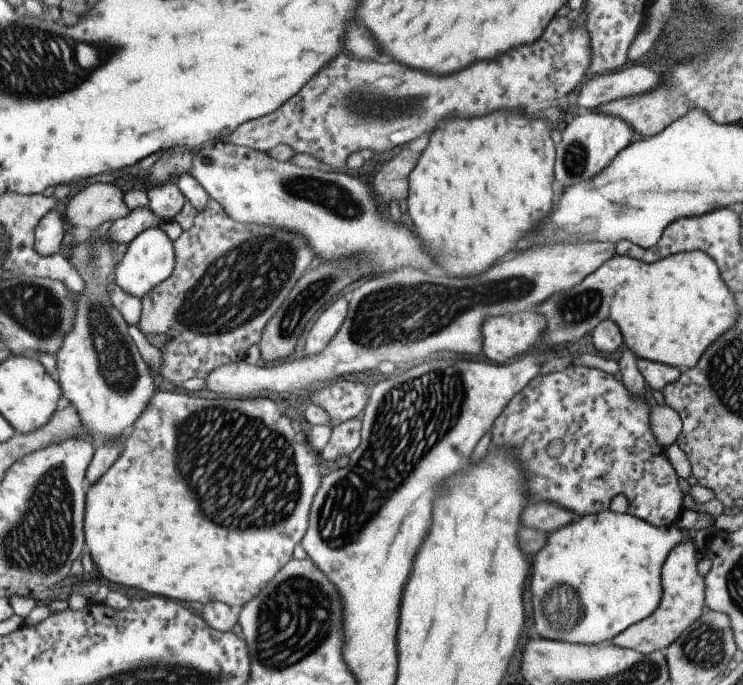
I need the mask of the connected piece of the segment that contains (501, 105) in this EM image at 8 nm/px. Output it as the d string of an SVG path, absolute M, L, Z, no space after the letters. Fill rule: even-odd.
M559 17L552 18L545 28L547 30L539 36L539 40L535 40L535 44L511 50L511 54L503 54L503 58L495 60L493 64L477 62L475 66L469 66L467 70L445 78L429 76L419 70L403 70L401 66L395 66L395 62L377 64L349 60L341 52L331 58L293 98L289 98L275 112L240 124L229 134L227 140L235 146L244 146L259 152L267 152L277 145L289 146L289 150L293 150L295 154L306 153L321 162L321 167L333 170L344 168L347 156L353 152L380 154L407 144L421 134L429 134L443 118L473 118L507 108L523 108L531 114L537 106L549 106L572 89L579 88L591 62L589 34L585 26L571 28L569 18Z

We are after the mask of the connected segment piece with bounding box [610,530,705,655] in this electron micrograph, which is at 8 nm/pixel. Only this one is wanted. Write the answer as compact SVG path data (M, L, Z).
M681 530L681 532L683 532L683 540L669 550L661 566L659 576L661 578L661 600L657 608L647 618L615 634L610 639L613 646L623 648L623 650L635 650L642 655L663 651L666 646L681 636L687 626L693 624L701 616L701 608L705 600L705 584L703 584L703 577L697 572L699 549L696 548L691 537L687 538L686 530Z

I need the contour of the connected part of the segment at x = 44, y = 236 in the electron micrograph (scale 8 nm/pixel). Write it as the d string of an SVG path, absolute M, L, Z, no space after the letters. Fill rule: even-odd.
M51 209L37 222L33 230L35 252L39 256L51 256L57 253L64 232L62 219L55 209Z

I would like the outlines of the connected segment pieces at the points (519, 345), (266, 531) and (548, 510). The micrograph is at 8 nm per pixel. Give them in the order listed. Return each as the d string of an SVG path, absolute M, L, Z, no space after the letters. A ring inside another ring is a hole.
M534 310L489 316L481 326L481 352L496 365L531 350L545 334L545 318Z
M156 390L149 398L147 406L140 412L131 428L125 435L125 442L115 462L101 474L101 478L87 486L83 510L83 542L87 554L97 571L109 582L115 582L127 588L137 588L147 594L165 597L181 602L199 602L208 604L219 601L227 606L243 606L247 600L259 594L293 554L295 544L303 538L307 530L307 514L311 500L319 488L319 458L307 442L296 431L295 423L289 422L283 415L278 401L273 396L250 396L207 399L177 394L177 392L161 392Z
M551 502L529 504L527 510L523 510L523 524L541 532L552 532L573 520L575 517L569 510L563 510Z

